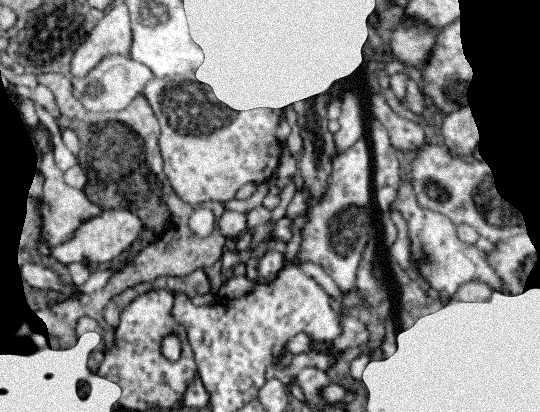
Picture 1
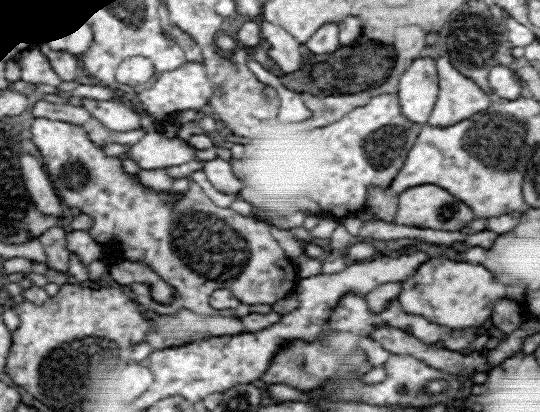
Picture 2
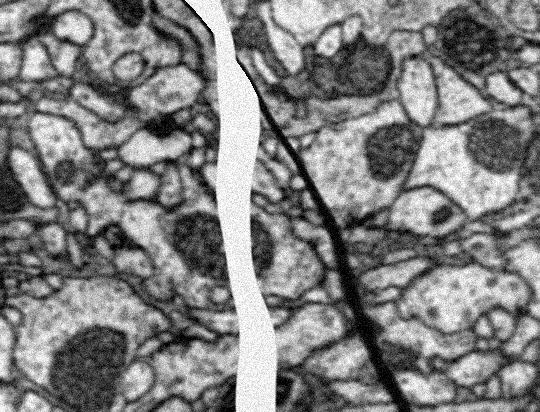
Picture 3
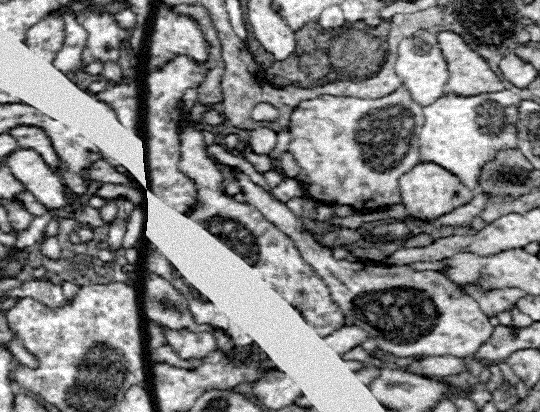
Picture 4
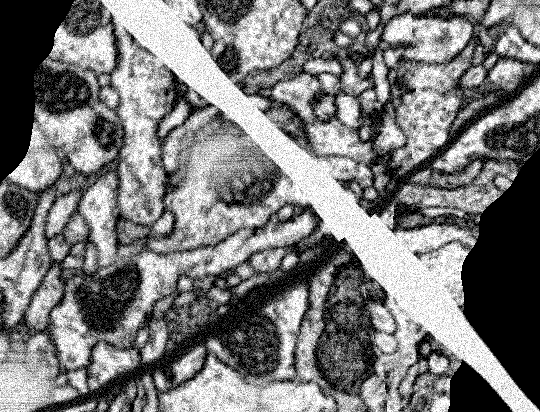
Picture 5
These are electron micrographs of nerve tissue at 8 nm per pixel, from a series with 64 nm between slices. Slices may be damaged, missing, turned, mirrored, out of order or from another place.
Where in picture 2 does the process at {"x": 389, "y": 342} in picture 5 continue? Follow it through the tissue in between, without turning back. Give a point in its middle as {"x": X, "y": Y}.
{"x": 351, "y": 28}

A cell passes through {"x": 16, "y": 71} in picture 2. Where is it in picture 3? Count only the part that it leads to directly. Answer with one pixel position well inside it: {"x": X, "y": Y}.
{"x": 8, "y": 57}

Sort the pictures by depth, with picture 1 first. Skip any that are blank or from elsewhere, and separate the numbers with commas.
1, 4, 5, 3, 2

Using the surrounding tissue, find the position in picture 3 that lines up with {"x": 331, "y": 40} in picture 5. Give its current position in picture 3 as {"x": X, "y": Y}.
{"x": 77, "y": 244}

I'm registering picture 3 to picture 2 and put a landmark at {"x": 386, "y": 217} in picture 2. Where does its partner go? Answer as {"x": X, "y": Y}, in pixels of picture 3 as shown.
{"x": 377, "y": 224}

